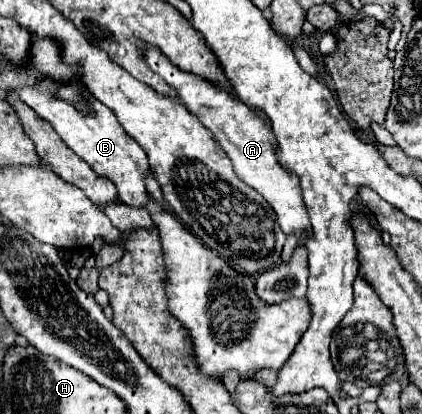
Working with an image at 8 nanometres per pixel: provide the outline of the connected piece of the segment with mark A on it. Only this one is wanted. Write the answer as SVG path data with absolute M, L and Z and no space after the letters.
M146 46L146 62L152 72L162 76L180 96L180 102L194 114L198 120L214 132L214 138L224 148L228 158L234 162L234 170L240 180L244 180L250 188L262 194L262 198L274 208L278 216L278 224L286 236L294 236L300 246L304 246L312 238L310 220L300 196L300 186L296 180L296 174L286 170L276 156L276 138L272 132L268 132L268 122L258 112L250 110L246 104L242 104L238 98L230 96L228 92L216 88L208 80L200 80L194 74L188 74L176 66L170 64L170 60L160 54L154 46Z

